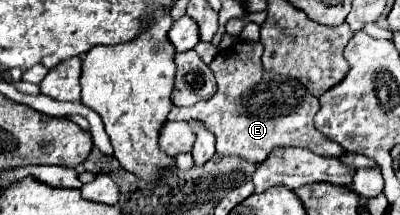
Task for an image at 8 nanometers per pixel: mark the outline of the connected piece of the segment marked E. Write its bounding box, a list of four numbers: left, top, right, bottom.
[169,40,343,162]

